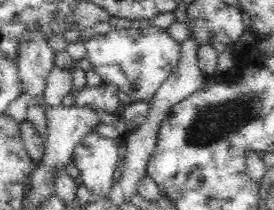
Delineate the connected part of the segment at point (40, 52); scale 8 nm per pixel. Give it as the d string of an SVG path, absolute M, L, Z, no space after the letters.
M32 33L26 42L16 64L19 78L22 81L23 93L40 97L45 90L47 75L54 67L54 52L40 34Z

